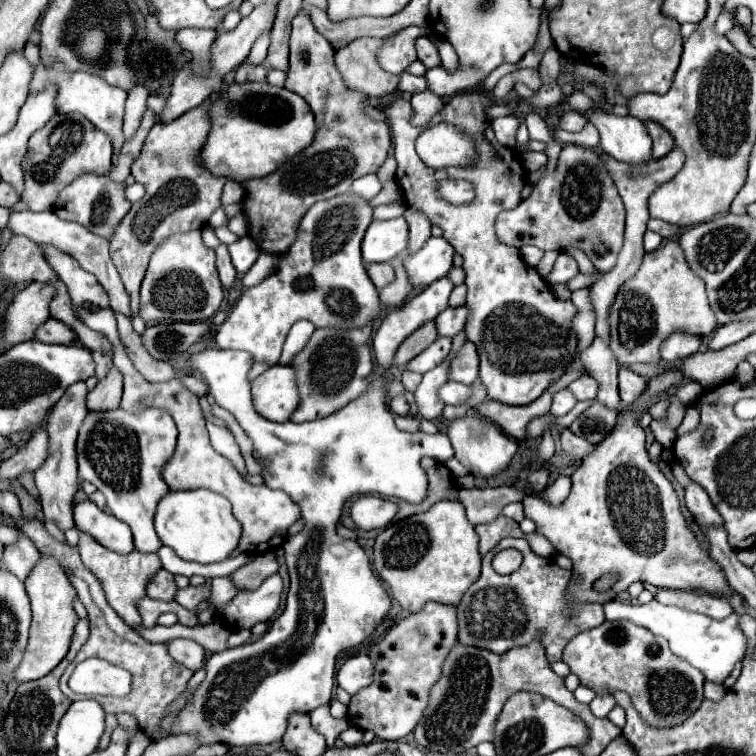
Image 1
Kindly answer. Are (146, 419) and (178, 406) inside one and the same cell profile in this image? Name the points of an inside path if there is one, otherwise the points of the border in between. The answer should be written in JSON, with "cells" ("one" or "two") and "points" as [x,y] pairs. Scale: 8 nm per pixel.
{"cells":"two","points":[[121,406],[131,412],[137,412],[145,406],[156,406],[170,412],[178,430],[177,447],[170,460],[163,466],[161,472]]}

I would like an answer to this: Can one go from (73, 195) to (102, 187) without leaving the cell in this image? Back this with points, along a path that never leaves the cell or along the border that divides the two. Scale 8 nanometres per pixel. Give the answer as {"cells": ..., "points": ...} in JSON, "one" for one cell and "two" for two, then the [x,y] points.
{"cells":"one","points":[[89,197]]}

